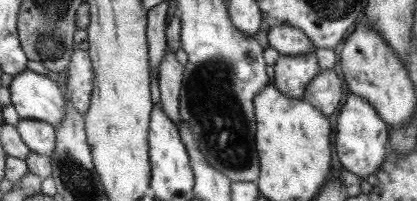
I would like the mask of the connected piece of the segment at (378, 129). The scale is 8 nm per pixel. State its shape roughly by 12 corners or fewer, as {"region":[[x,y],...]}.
{"region":[[350,92],[336,121],[336,155],[361,182],[387,156],[389,126]]}

